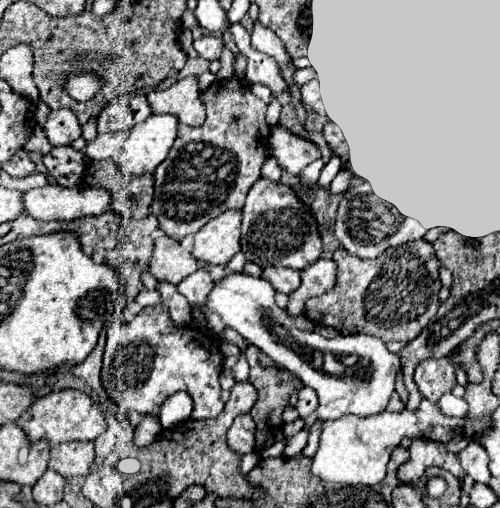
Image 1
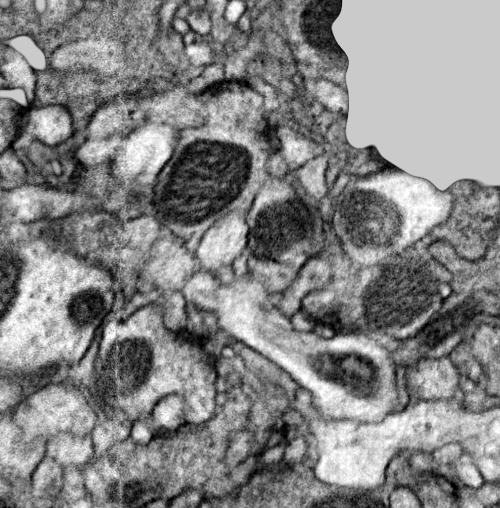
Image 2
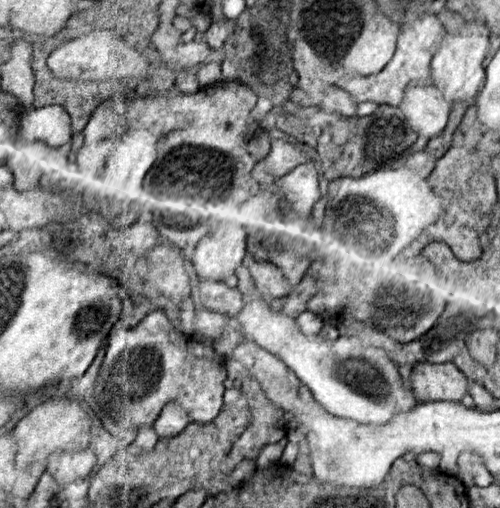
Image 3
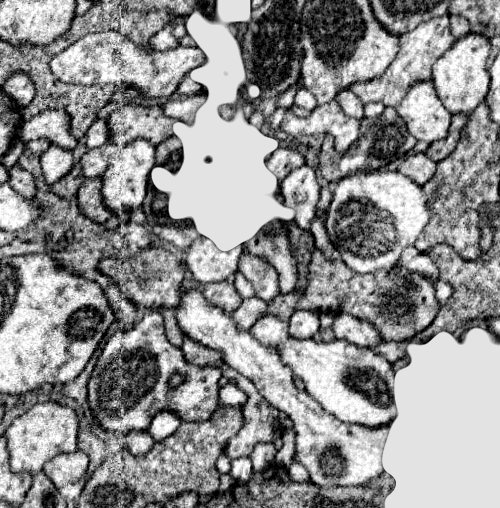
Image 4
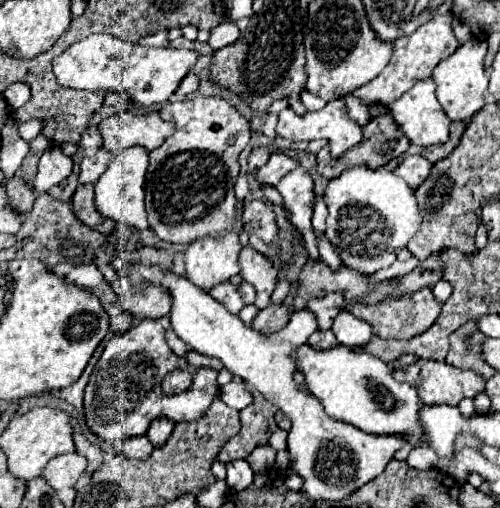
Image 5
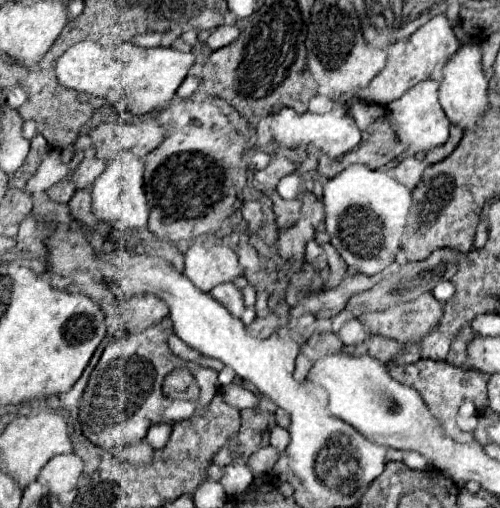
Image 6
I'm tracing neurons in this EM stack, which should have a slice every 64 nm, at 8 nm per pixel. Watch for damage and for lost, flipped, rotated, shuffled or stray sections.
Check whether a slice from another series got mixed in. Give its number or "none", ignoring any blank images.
none

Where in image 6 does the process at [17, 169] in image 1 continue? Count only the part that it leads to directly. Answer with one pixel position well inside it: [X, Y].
[17, 204]

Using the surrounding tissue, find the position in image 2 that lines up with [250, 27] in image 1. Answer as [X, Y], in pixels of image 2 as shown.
[248, 28]

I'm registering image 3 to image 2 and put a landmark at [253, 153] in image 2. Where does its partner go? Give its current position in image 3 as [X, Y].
[240, 158]

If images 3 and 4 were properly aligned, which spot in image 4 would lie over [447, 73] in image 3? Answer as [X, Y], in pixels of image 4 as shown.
[451, 75]

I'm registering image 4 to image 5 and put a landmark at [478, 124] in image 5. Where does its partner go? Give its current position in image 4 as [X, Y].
[478, 124]

